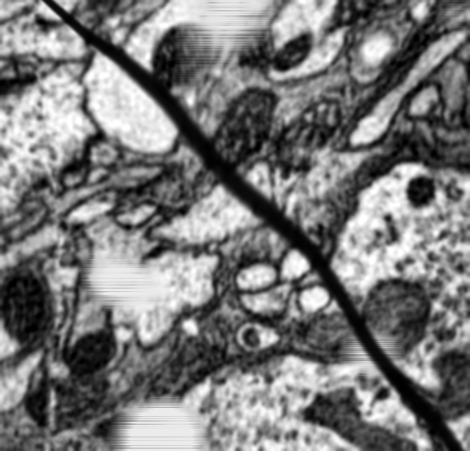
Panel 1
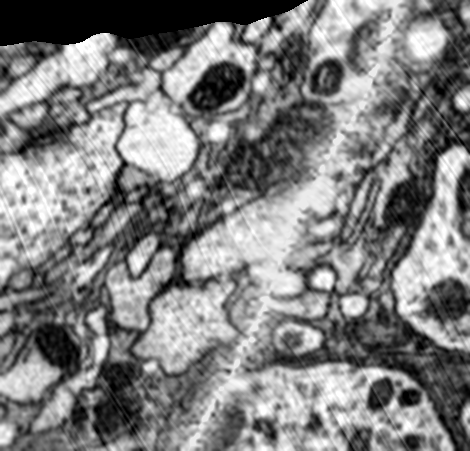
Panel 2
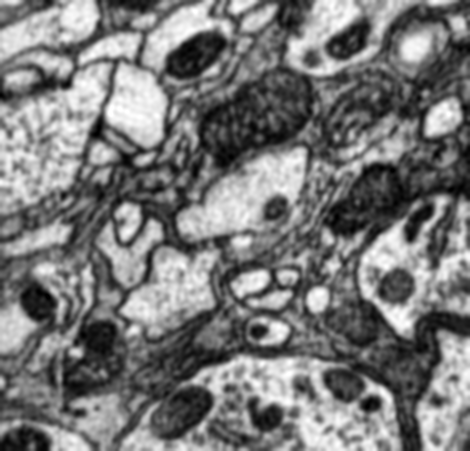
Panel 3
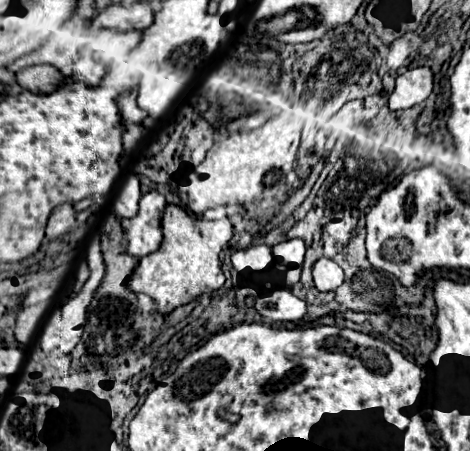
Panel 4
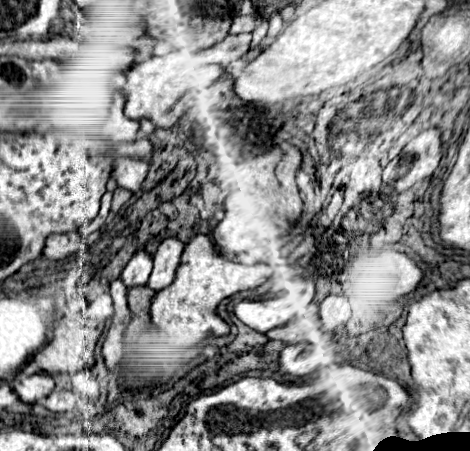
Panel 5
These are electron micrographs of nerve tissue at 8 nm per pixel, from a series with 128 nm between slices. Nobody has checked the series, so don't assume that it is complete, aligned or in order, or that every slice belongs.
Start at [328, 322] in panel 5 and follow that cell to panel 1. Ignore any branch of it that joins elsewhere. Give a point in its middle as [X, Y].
[314, 299]

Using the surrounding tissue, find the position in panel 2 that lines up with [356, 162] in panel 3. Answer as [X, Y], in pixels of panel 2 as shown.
[385, 162]

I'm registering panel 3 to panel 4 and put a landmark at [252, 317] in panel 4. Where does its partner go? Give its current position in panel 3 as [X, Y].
[243, 346]

